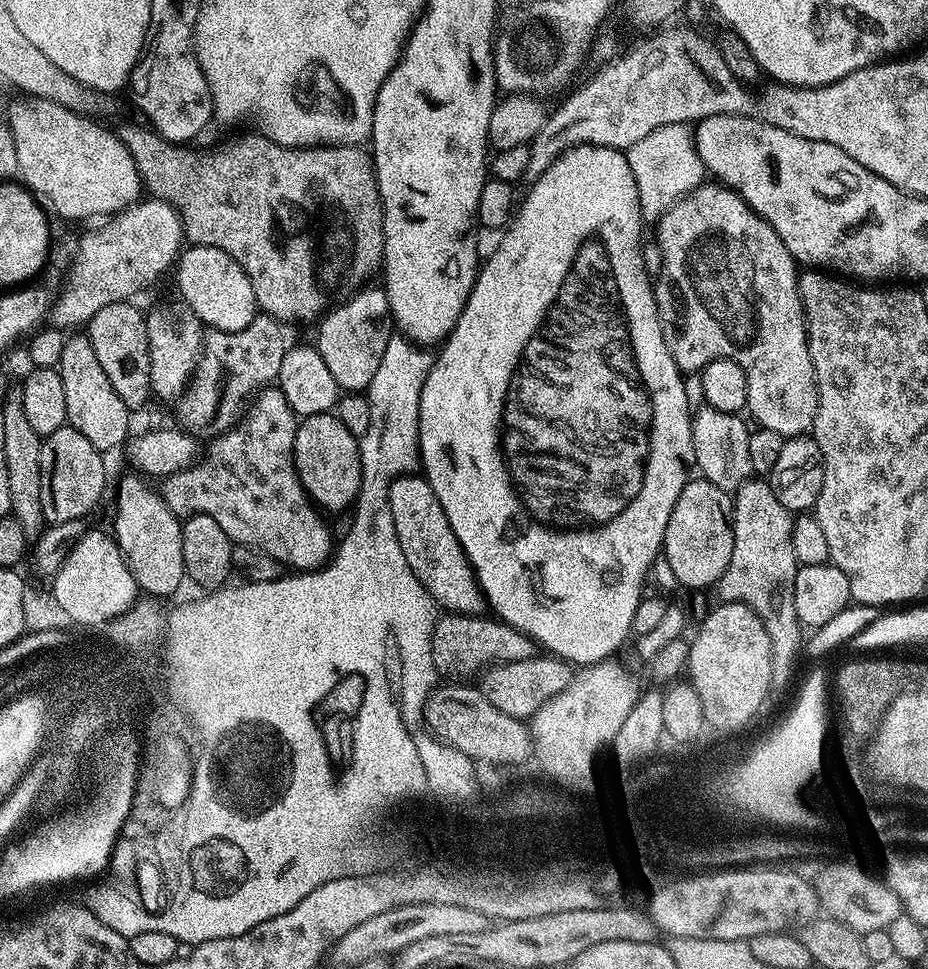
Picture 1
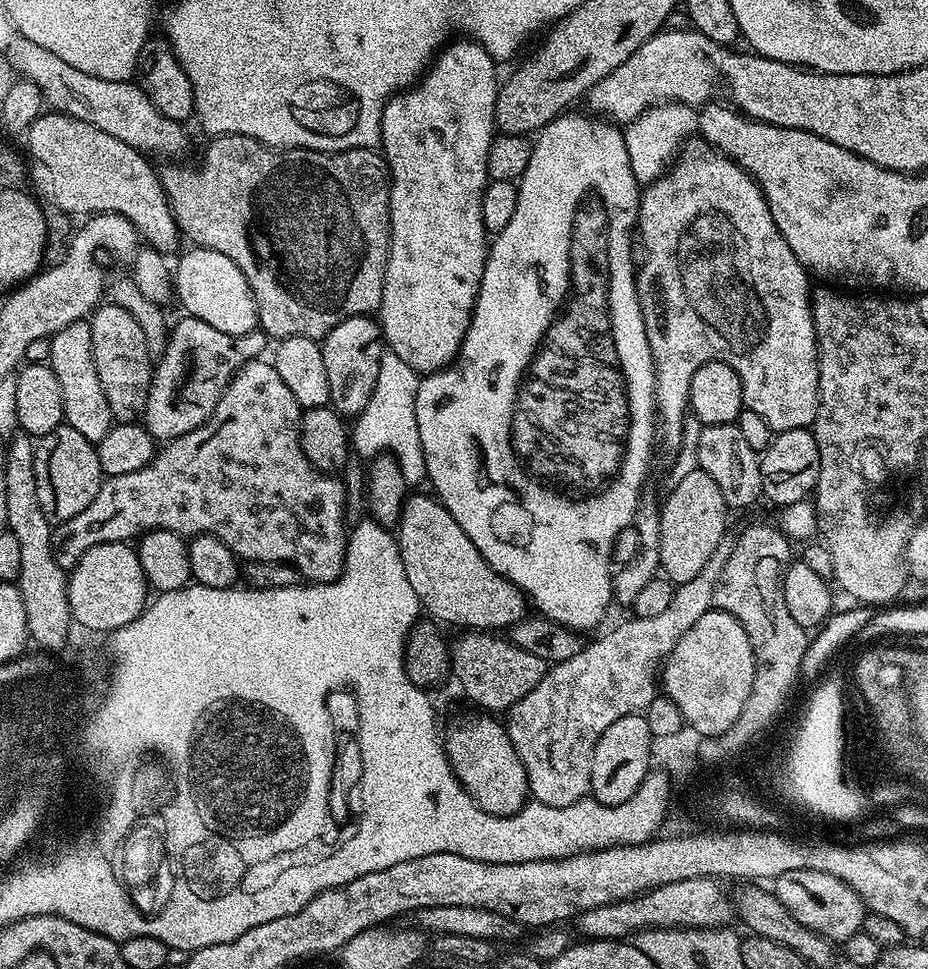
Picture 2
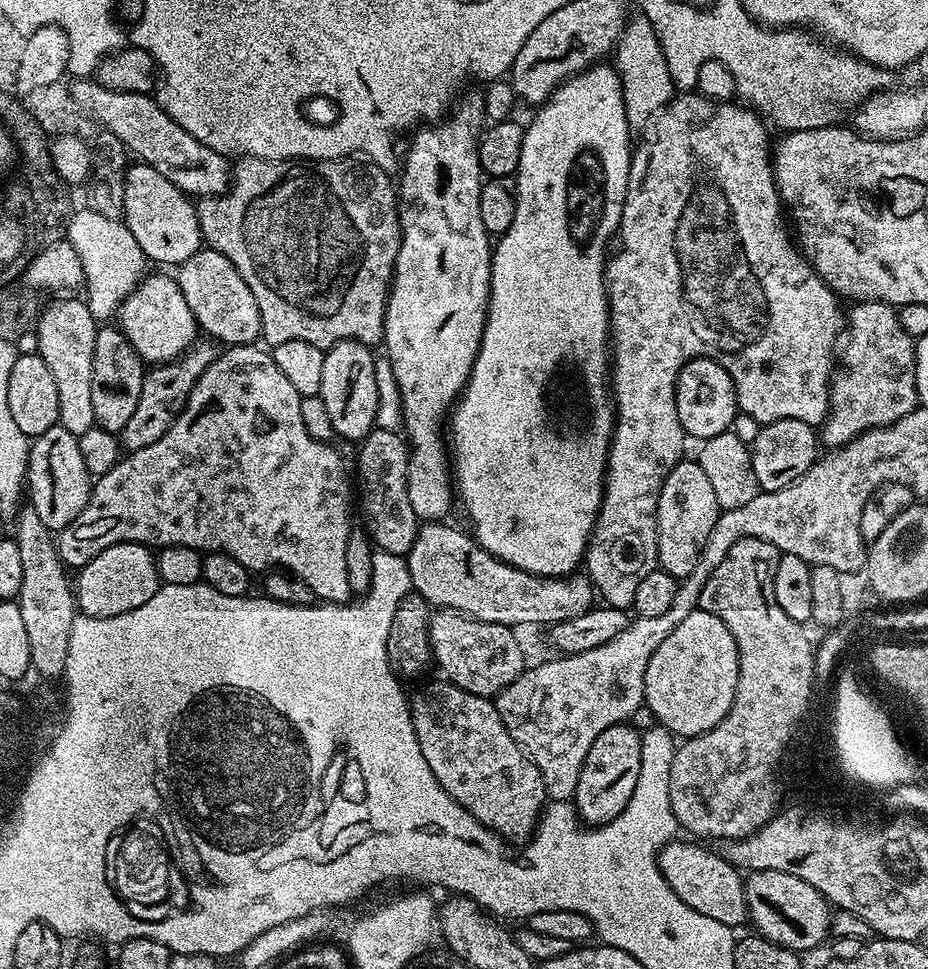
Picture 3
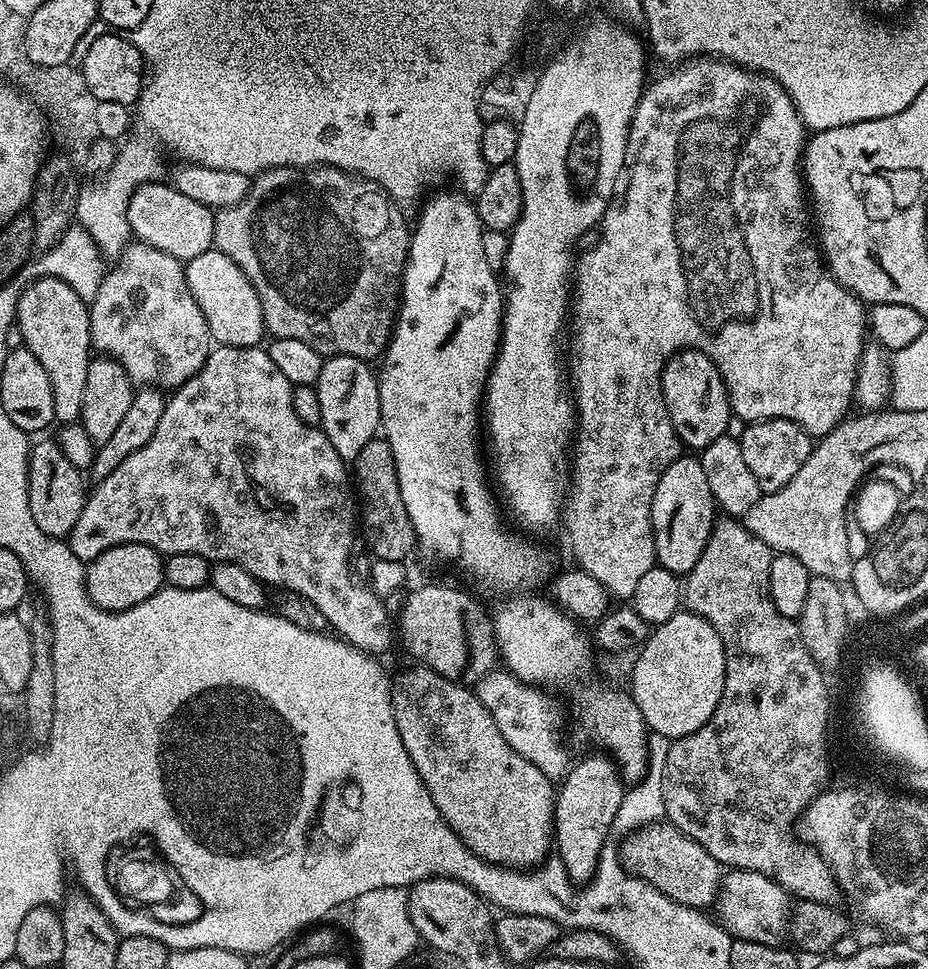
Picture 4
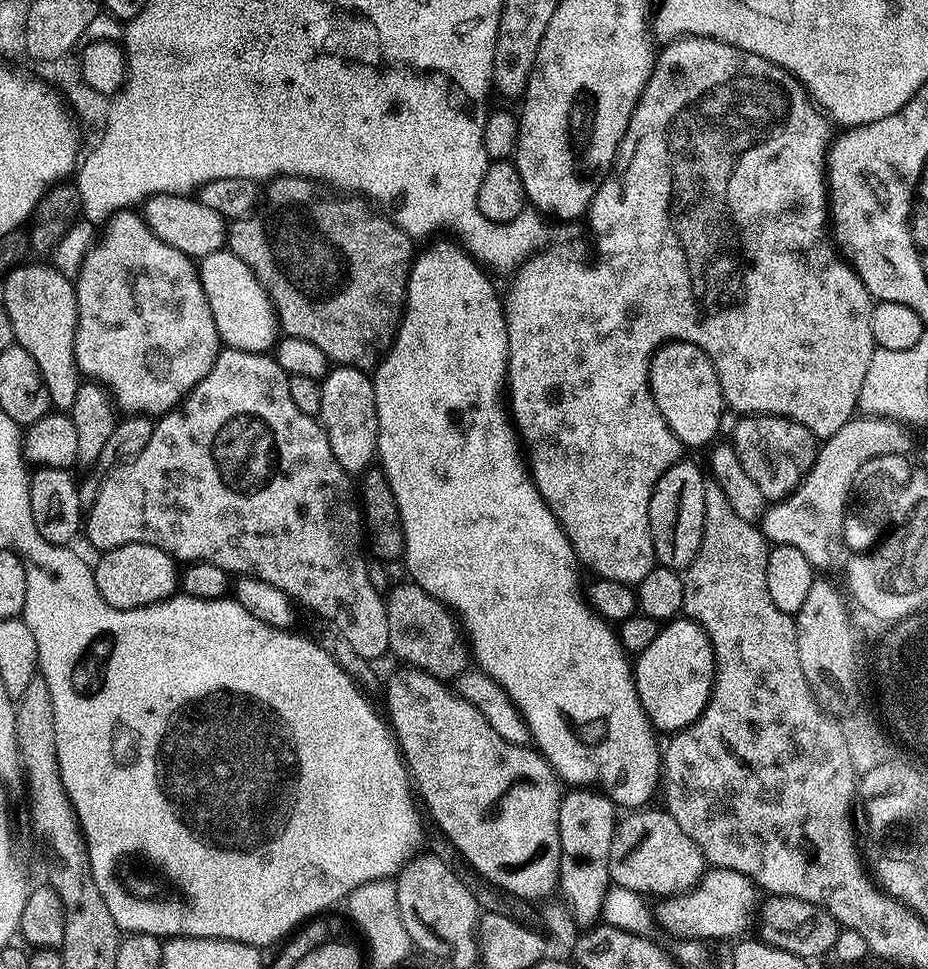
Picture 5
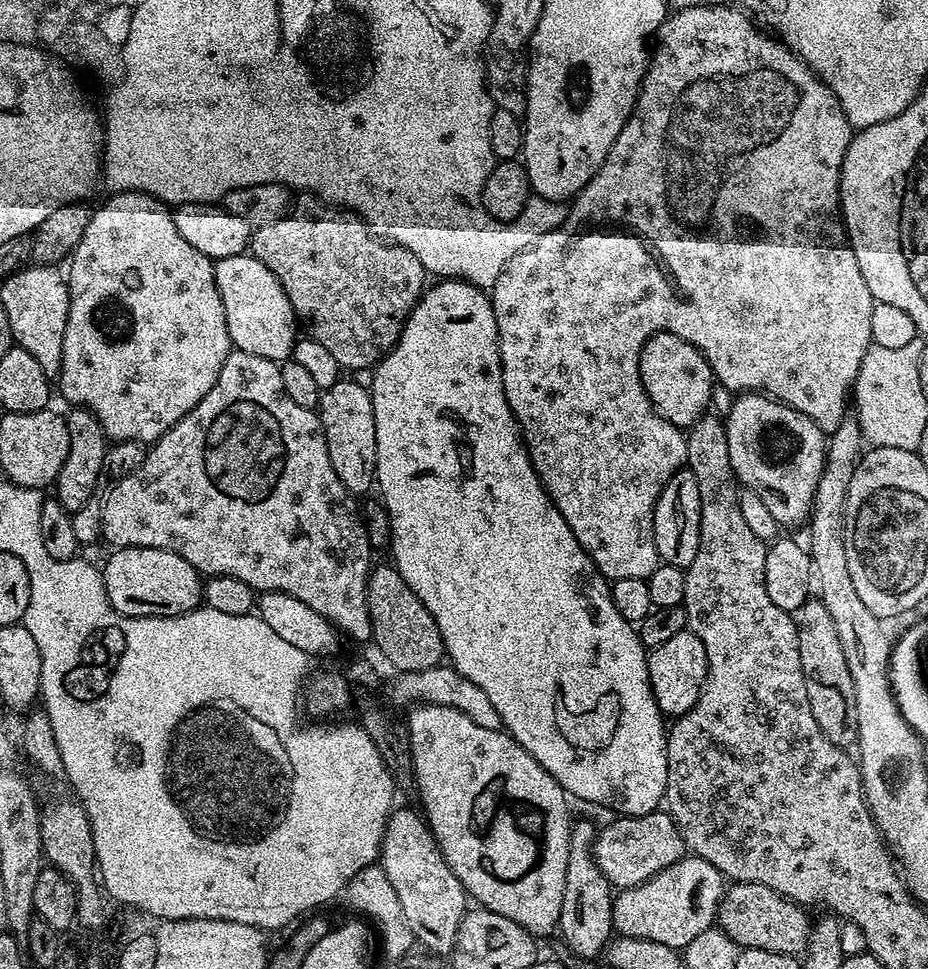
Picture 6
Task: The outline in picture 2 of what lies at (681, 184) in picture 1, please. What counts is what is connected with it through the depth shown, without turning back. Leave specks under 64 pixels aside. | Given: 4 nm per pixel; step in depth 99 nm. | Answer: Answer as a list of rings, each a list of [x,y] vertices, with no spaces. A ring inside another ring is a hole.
[[[656,104],[623,129],[626,154],[630,154],[630,170],[642,186],[652,184],[668,171],[683,143],[697,131],[698,112],[690,104]]]

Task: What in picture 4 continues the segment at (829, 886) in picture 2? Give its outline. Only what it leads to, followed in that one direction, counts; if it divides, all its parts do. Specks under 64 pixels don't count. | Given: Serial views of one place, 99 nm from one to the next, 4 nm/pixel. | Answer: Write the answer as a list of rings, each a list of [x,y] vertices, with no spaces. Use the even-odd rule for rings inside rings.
[[[732,870],[723,877],[719,896],[714,903],[714,916],[735,939],[781,946],[790,932],[793,907],[788,891],[766,874]]]

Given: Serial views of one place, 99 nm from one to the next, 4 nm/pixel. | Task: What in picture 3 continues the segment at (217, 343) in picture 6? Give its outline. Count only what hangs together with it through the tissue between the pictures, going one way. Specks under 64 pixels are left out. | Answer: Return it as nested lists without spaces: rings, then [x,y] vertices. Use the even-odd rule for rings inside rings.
[[[145,275],[118,309],[118,327],[145,365],[179,360],[198,339],[198,325],[179,283],[168,276]]]

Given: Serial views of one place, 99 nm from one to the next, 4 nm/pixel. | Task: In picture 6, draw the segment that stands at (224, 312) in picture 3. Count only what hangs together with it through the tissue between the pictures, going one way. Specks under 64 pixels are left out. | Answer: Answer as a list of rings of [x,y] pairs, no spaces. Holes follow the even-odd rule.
[[[251,254],[222,258],[215,261],[215,266],[218,294],[222,294],[226,326],[233,345],[239,351],[258,354],[267,360],[283,362],[289,359],[298,339],[298,321],[278,278]]]

